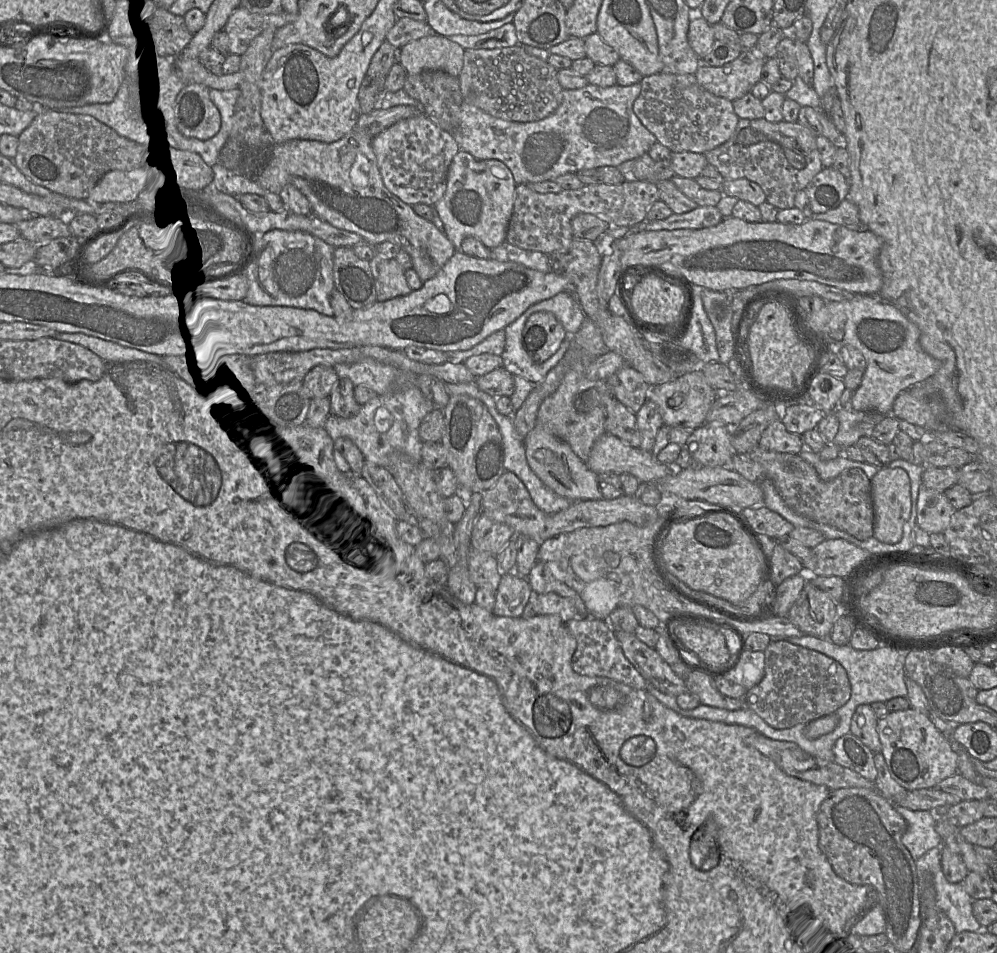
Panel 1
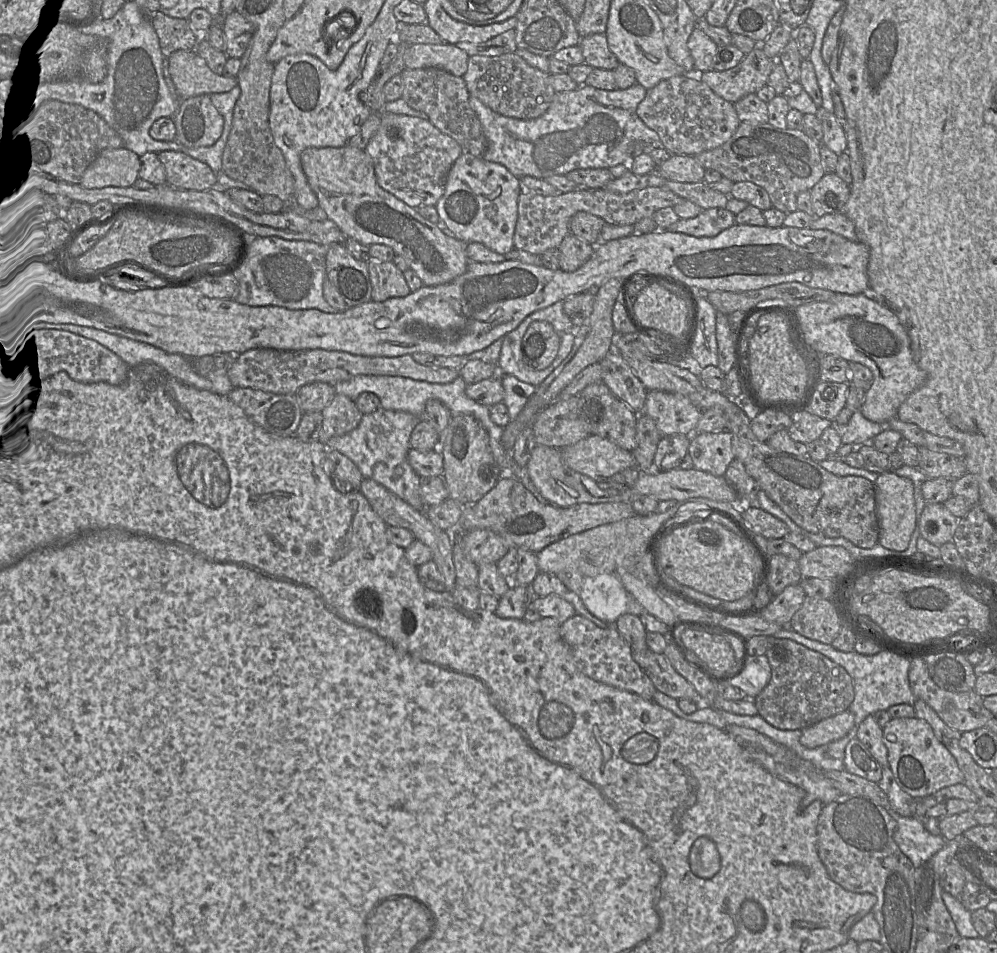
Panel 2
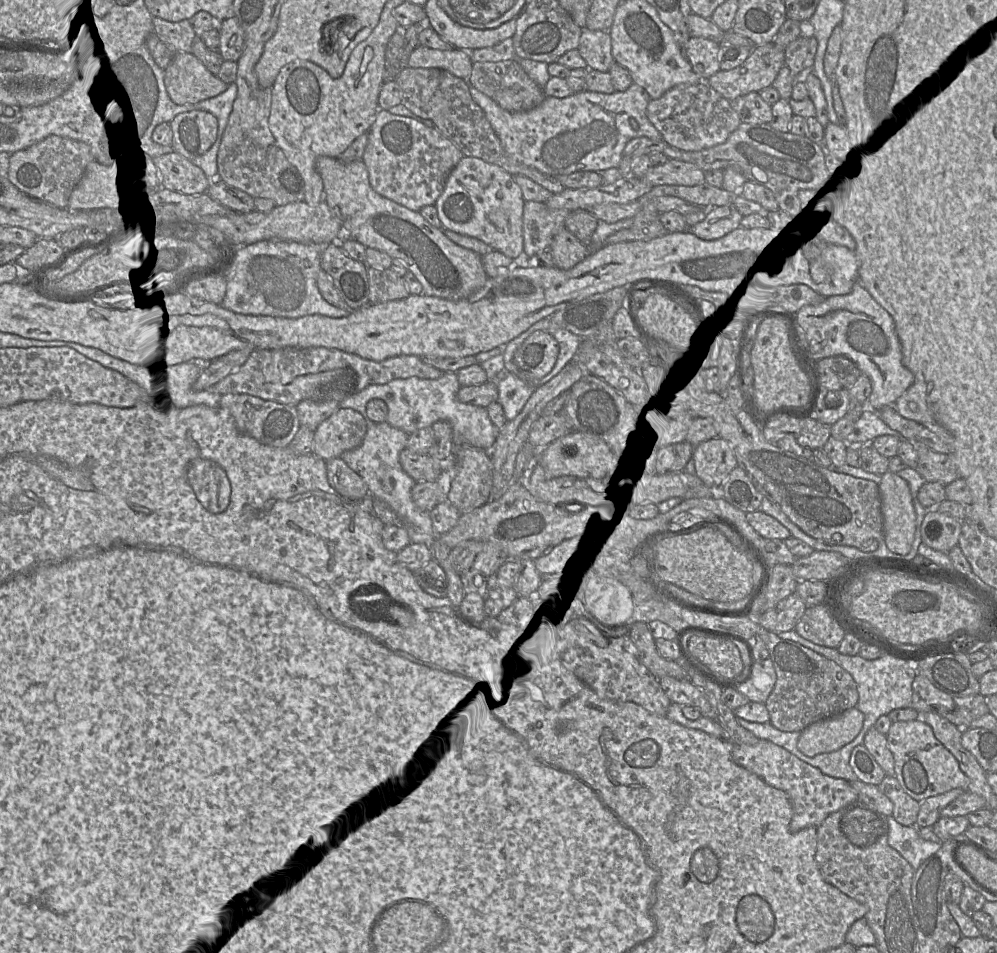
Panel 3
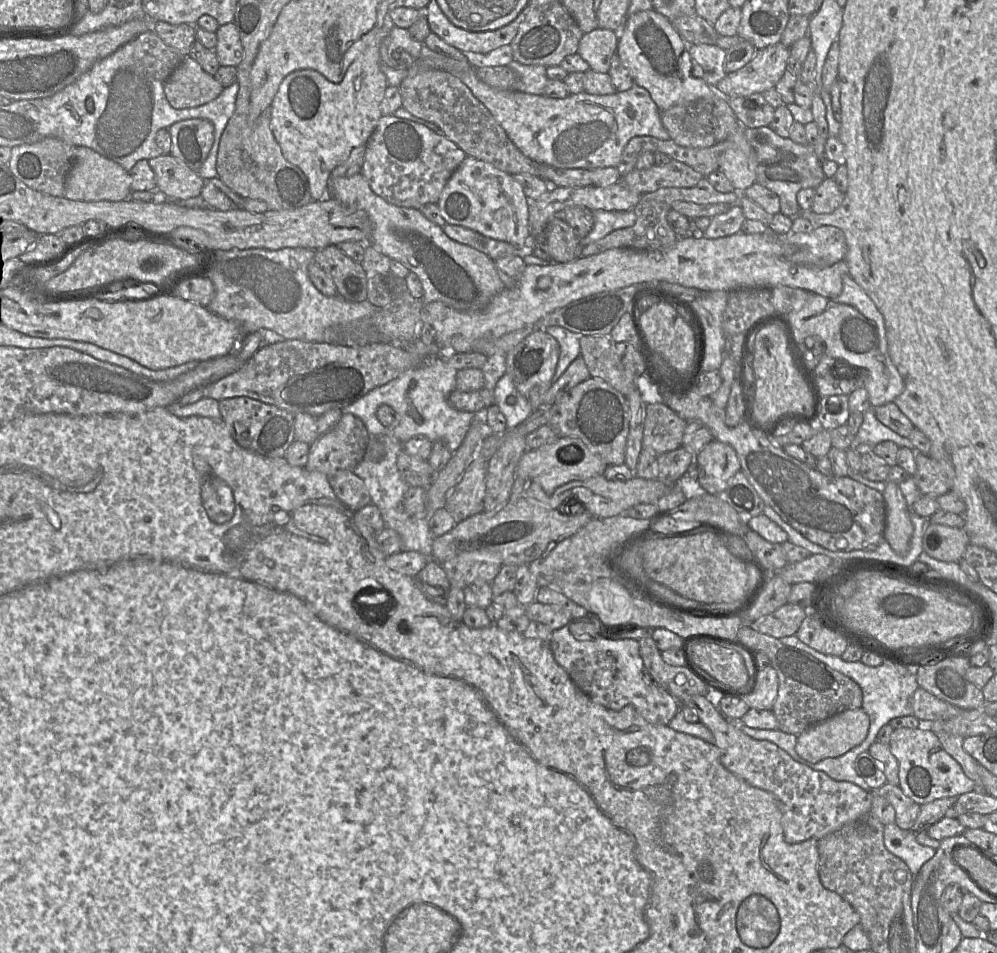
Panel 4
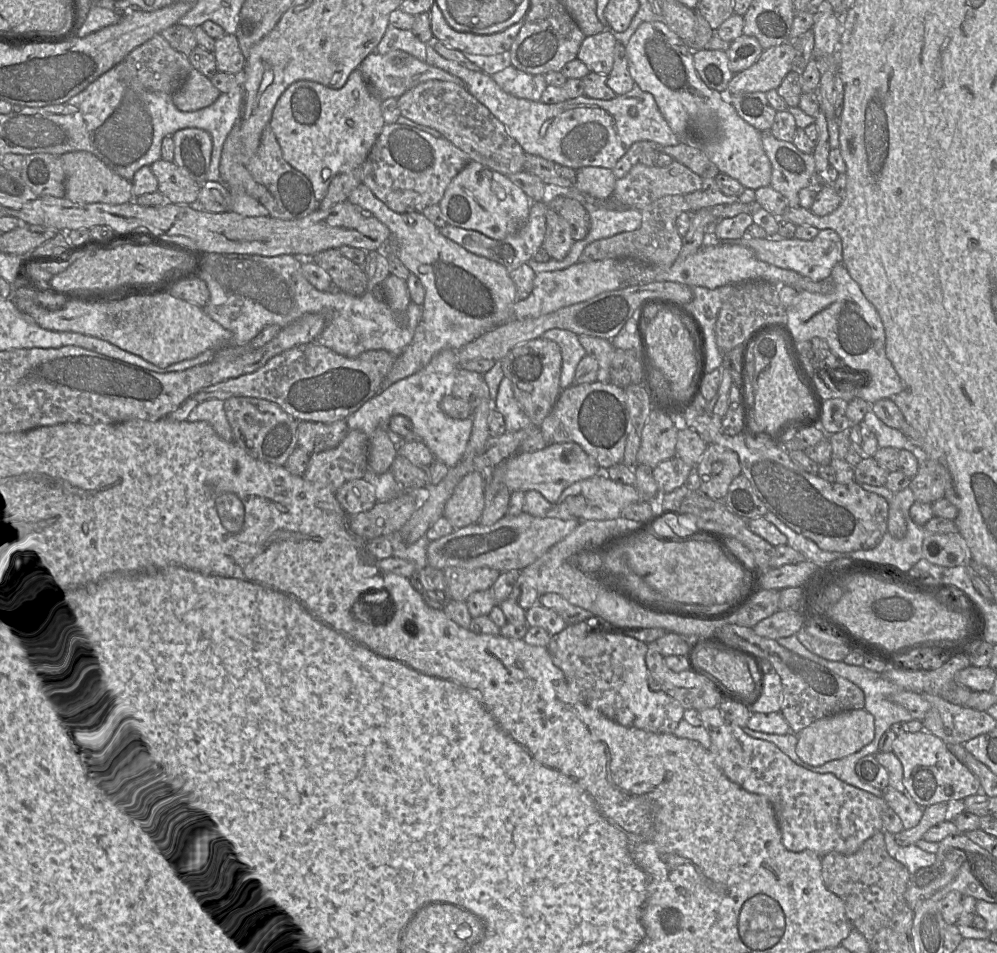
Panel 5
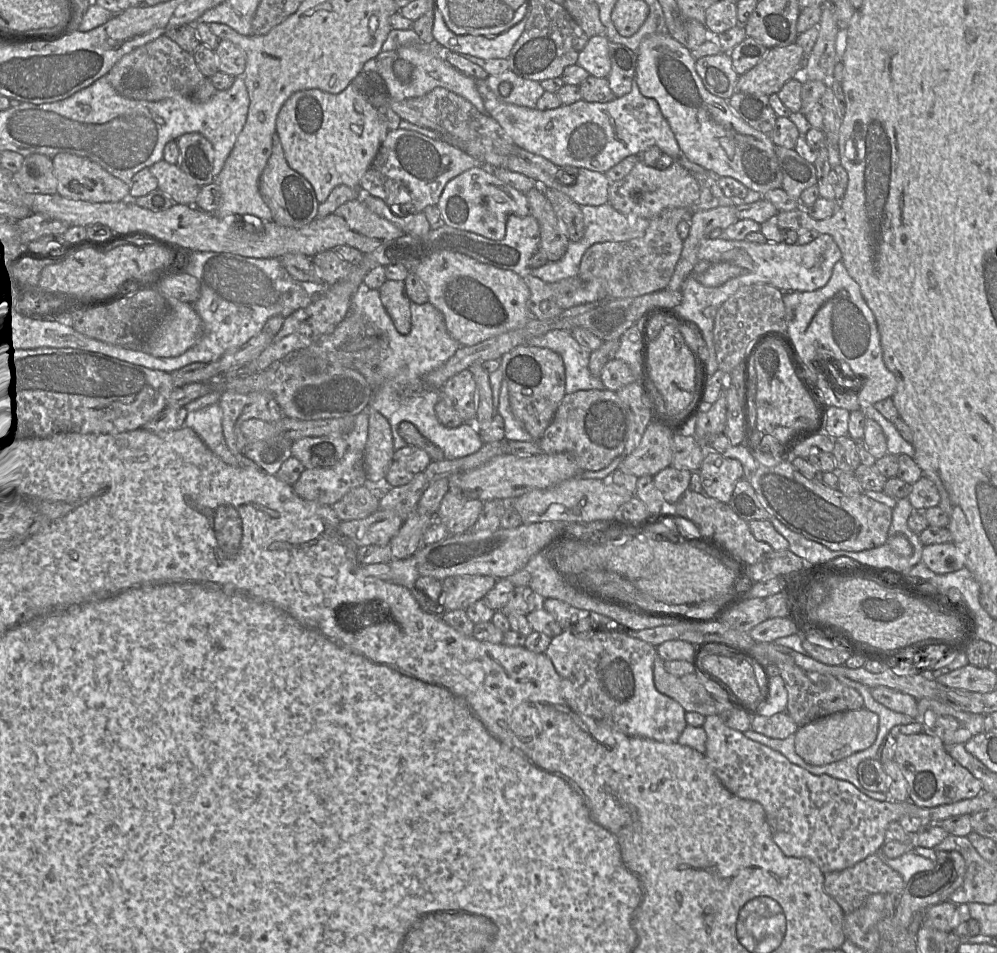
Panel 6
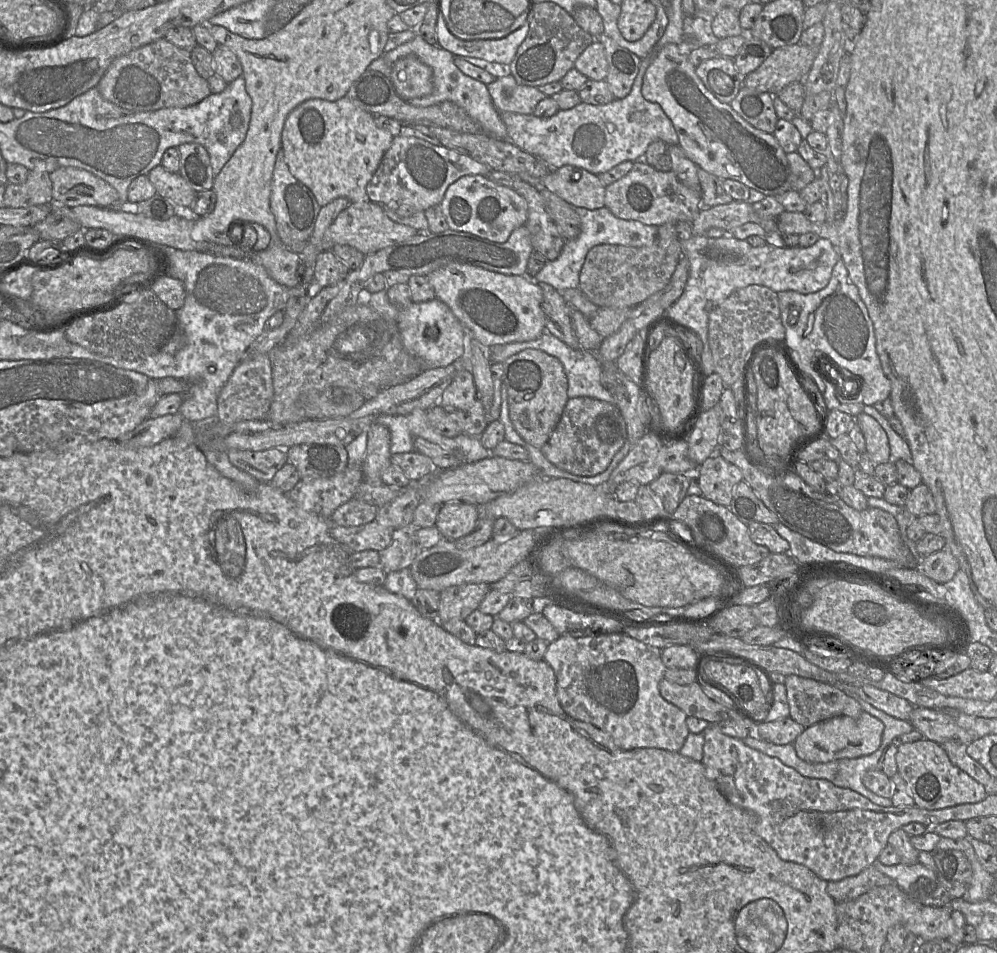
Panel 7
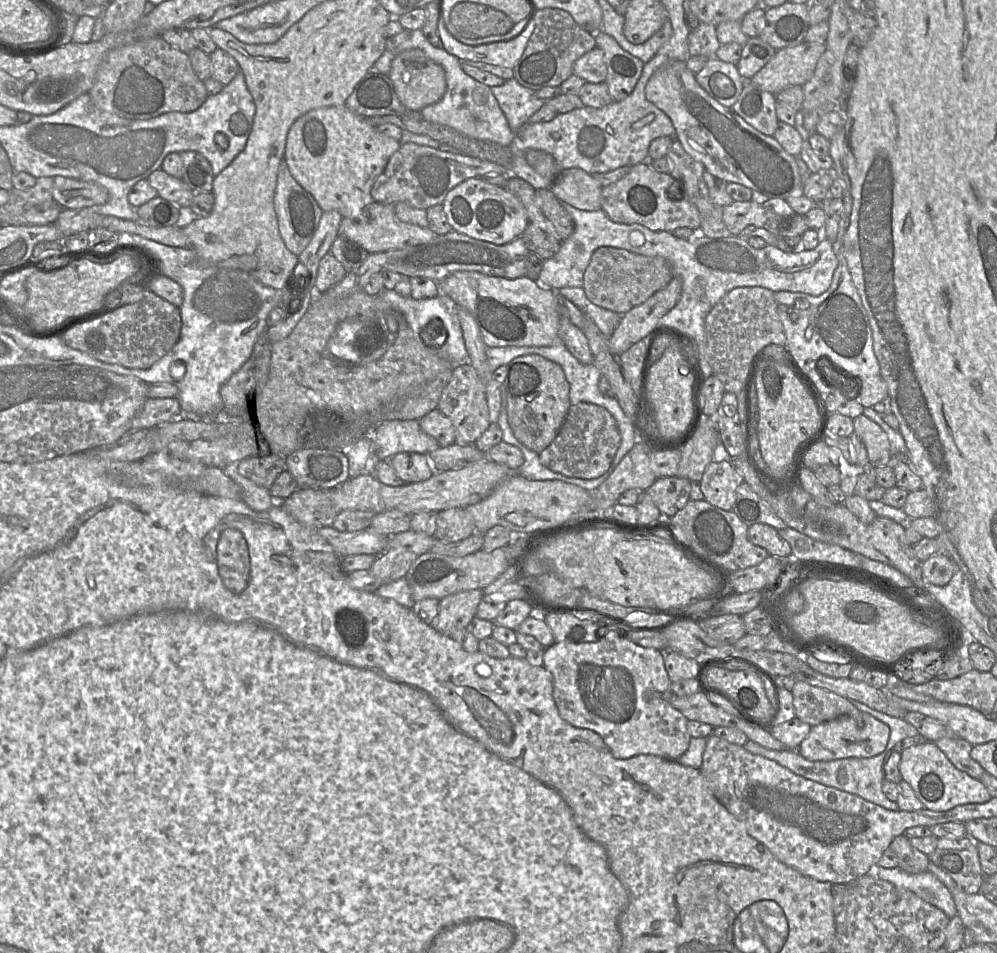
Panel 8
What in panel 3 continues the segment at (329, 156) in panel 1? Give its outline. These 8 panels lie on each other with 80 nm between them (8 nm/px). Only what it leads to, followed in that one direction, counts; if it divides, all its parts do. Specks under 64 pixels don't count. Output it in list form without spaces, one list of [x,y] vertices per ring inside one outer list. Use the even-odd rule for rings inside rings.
[[[321,156],[316,160],[316,170],[323,181],[324,201],[342,220],[344,238],[352,238],[366,248],[374,248],[387,253],[392,259],[400,259],[423,286],[422,294],[457,300],[469,296],[487,281],[488,276],[478,253],[452,242],[443,229],[431,225],[419,211],[410,210],[373,190],[363,160],[344,163],[338,158]]]

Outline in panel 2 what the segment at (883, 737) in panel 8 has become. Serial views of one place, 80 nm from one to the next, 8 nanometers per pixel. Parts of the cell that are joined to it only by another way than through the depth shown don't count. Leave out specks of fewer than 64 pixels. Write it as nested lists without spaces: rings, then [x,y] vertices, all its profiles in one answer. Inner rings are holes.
[[[847,710],[801,729],[800,743],[817,748],[844,737],[853,726],[854,716]]]

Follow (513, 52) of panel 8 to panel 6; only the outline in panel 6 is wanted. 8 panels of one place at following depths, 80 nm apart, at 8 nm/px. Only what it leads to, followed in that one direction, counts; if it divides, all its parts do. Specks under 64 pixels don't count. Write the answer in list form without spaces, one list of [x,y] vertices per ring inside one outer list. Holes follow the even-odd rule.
[[[434,3],[433,37],[444,48],[459,54],[469,54],[481,59],[505,59],[524,31],[526,22],[520,22],[497,36],[458,35],[446,25]]]

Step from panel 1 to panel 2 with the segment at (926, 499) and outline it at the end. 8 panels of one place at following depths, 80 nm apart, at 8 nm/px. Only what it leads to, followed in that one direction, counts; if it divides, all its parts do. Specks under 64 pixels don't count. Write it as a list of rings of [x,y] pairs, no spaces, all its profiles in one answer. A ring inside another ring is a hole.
[[[927,503],[920,518],[920,535],[940,547],[953,541],[960,519],[942,503]]]

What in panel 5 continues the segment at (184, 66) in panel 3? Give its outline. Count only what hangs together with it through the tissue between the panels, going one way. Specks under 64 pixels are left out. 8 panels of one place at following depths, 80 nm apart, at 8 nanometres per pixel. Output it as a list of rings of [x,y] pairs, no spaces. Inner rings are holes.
[[[192,68],[180,88],[174,92],[172,101],[180,111],[195,111],[212,104],[220,95],[211,78]]]

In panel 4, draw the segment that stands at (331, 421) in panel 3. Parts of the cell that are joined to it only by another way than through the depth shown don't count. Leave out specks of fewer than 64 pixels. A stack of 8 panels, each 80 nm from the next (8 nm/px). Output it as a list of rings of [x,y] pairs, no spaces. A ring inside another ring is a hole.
[[[342,413],[339,422],[310,445],[305,468],[327,476],[338,470],[353,471],[363,459],[369,437],[360,418]]]

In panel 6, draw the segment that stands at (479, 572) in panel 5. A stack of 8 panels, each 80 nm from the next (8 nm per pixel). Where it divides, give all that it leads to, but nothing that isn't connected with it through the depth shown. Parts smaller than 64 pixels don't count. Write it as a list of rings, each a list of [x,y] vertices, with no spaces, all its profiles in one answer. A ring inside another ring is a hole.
[[[450,576],[442,581],[445,611],[466,610],[474,602],[483,599],[498,579],[493,576]]]

